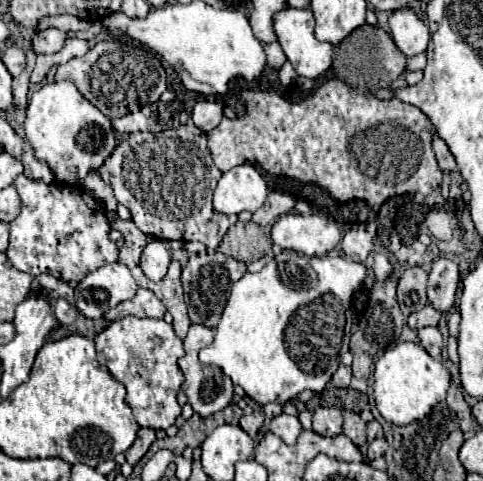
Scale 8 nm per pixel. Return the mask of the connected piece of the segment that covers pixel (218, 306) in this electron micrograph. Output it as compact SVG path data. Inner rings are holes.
M217 251L213 253L199 253L191 255L189 263L183 267L183 287L185 287L185 297L187 297L187 307L189 307L189 319L199 325L215 327L221 319L221 313L225 309L227 301L227 289L231 285L231 269L229 269L229 259Z

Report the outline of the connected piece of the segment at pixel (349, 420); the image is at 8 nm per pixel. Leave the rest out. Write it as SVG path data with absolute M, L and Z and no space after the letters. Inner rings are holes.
M343 411L343 417L343 435L347 435L357 447L361 447L365 443L365 421L353 411Z

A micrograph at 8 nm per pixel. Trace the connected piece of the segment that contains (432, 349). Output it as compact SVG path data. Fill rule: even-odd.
M423 327L417 331L419 333L419 341L421 341L421 347L435 359L441 357L441 349L443 349L443 337L439 333L437 327Z

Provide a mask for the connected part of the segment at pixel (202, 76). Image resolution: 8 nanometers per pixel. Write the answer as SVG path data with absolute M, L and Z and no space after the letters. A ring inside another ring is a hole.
M193 1L189 5L177 3L177 5L165 5L159 9L151 9L145 19L129 19L123 13L113 13L111 17L103 19L103 27L111 35L127 35L127 37L139 41L141 45L149 47L157 55L161 55L179 73L185 89L197 91L203 95L225 95L229 91L229 83L233 81L233 77L245 79L245 81L255 81L257 77L261 77L261 73L267 65L263 45L255 39L247 17L235 9L211 7L203 1Z

